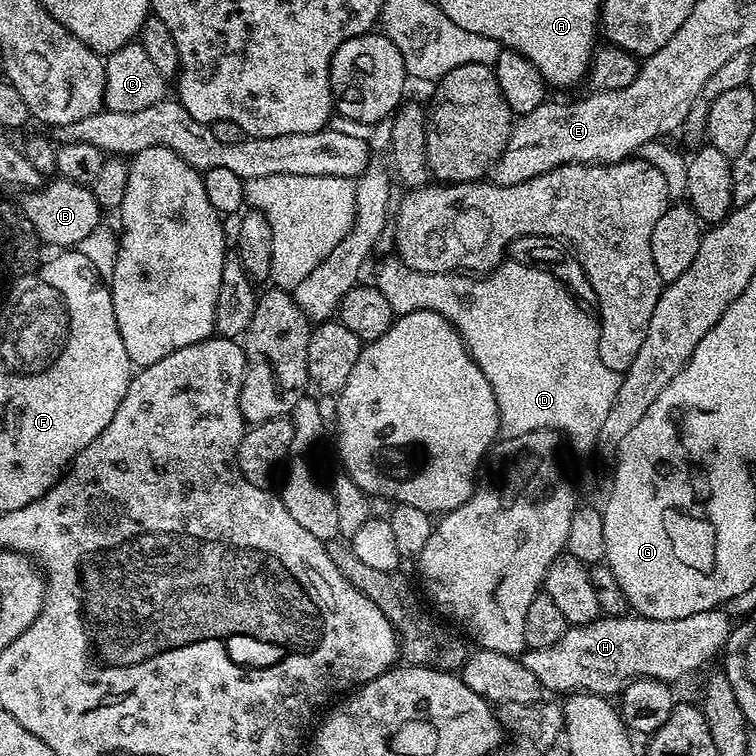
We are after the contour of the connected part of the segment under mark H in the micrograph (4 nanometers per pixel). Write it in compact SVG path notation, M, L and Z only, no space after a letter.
M720 608L677 620L647 620L635 614L601 615L589 624L569 626L554 646L528 648L522 659L526 670L538 678L541 689L616 698L637 678L673 682L698 671L707 660L725 651L733 627L733 617Z

